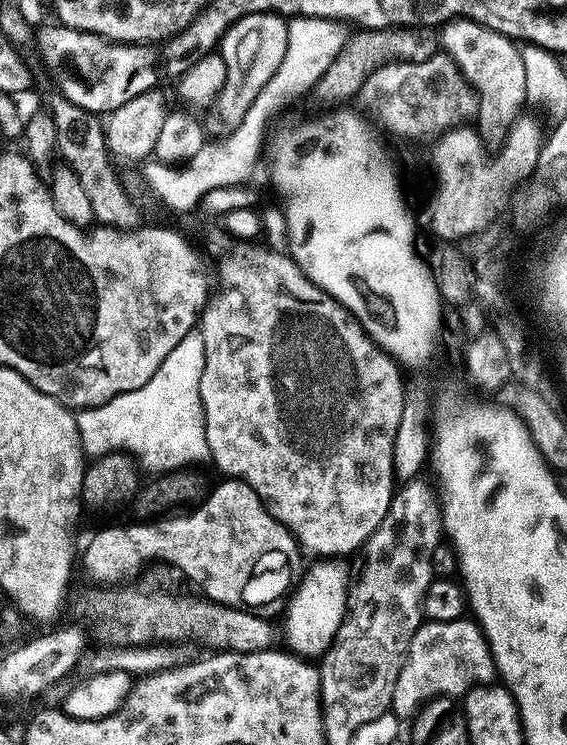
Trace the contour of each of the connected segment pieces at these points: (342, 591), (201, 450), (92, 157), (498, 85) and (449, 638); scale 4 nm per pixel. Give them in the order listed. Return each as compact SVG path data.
M340 558L321 559L305 576L303 573L299 577L294 591L287 597L288 609L284 612L284 640L289 645L285 645L301 658L323 656L338 634L340 624L348 615L350 581L348 582L348 568L344 564L347 563Z
M192 331L166 354L166 362L158 366L154 378L138 390L130 390L132 396L118 394L97 408L82 408L75 413L76 425L80 431L80 441L89 457L105 456L111 452L127 452L138 461L141 469L149 468L149 473L163 474L187 469L189 466L200 466L203 460L209 459L204 425L203 402L199 394L199 382L202 381L203 367L206 366L206 354L203 338L199 331Z
M54 97L50 116L56 122L59 155L75 170L93 210L95 221L115 228L135 228L139 225L138 210L120 180L112 162L103 121L92 112L74 106L68 99Z
M459 18L443 25L440 42L476 91L474 128L488 152L499 150L526 104L526 75L519 45L473 20Z
M468 618L450 622L428 620L421 623L410 642L407 659L394 684L390 710L395 716L411 718L419 712L421 704L435 696L460 698L477 684L493 683L497 676L492 651L479 623Z

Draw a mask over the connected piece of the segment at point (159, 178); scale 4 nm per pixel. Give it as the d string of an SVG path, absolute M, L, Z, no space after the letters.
M268 88L258 92L258 97L251 103L245 118L236 128L231 129L226 137L220 140L208 140L194 154L194 158L187 160L180 167L166 165L163 161L150 160L143 167L144 176L148 180L155 194L170 207L186 212L199 205L201 198L216 188L234 187L247 185L257 166L260 158L262 142L266 134L267 122L260 120L255 124L255 116L259 114L260 107L270 94Z

